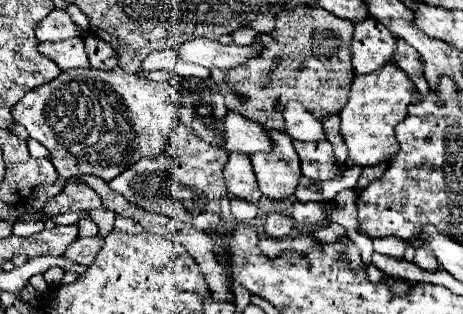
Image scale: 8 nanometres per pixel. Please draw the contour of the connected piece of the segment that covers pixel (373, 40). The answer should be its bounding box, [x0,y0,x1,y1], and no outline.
[352,20,396,74]

